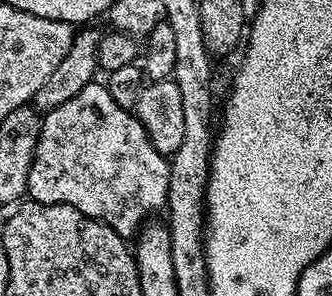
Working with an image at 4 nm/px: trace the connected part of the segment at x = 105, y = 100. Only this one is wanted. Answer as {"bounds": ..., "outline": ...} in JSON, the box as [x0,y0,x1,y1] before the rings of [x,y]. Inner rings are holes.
{"bounds":[27,81,170,241],"outline":[[[94,81],[79,89],[71,101],[63,101],[63,105],[44,112],[39,145],[35,149],[31,173],[27,177],[27,195],[34,203],[71,205],[79,209],[79,213],[87,213],[87,217],[103,221],[115,229],[119,237],[129,241],[153,217],[148,215],[155,214],[160,207],[162,210],[168,204],[169,164],[170,160],[161,155],[155,145],[151,145],[136,114],[117,105],[104,82]]]}

